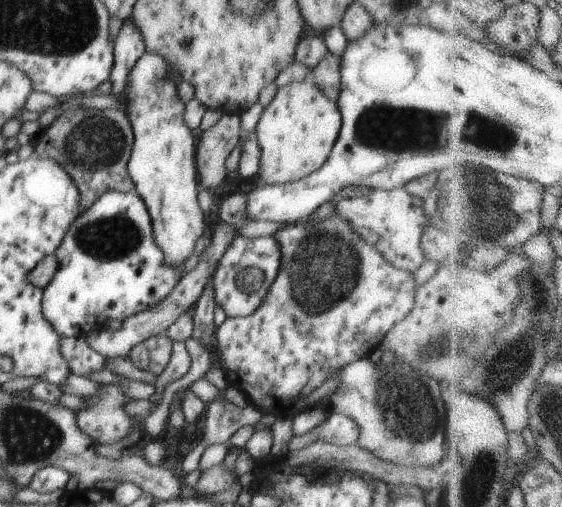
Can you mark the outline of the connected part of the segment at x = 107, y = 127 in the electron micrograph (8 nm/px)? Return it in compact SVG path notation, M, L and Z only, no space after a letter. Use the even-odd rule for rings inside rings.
M76 108L60 112L48 126L30 139L33 154L52 157L72 177L80 193L80 208L90 208L108 190L136 192L128 174L128 161L134 144L134 133L127 114L116 108Z

